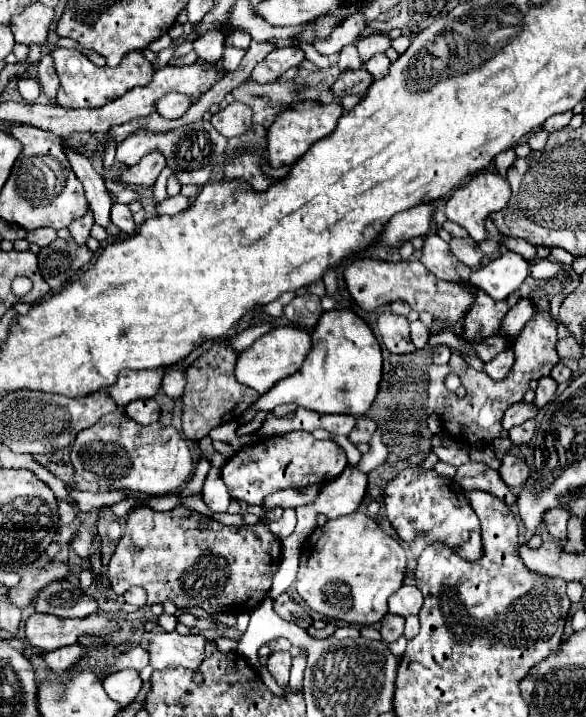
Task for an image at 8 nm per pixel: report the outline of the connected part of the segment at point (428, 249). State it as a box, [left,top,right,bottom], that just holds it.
[421,235,471,283]

